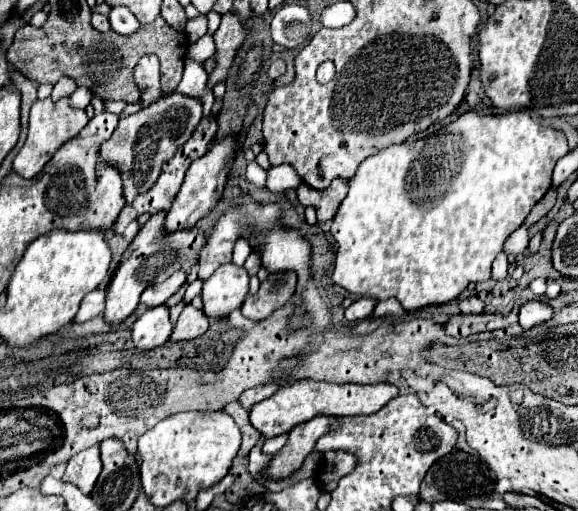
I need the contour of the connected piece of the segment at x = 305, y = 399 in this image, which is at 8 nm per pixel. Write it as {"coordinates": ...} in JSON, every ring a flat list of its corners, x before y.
{"coordinates":[[302,378,286,386,280,386,276,394,272,394,268,400,254,404,250,408,250,422,264,436,278,436,282,432,290,432,292,426,310,420,316,412,328,412,330,416,370,414,380,410,386,402,390,402,396,396,398,396,398,388,388,382,360,386,360,384,330,384,312,378]]}

